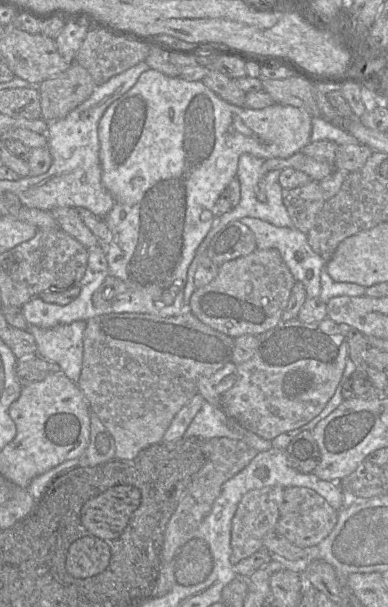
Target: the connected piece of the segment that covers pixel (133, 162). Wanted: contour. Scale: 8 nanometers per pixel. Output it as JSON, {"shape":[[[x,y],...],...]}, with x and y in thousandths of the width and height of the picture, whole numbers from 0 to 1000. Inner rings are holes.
{"shape":[[[394,114],[371,117],[343,143],[281,173],[253,204],[263,280],[260,297],[294,329],[289,344],[268,357],[273,371],[284,379],[284,395],[271,404],[278,442],[273,446],[232,451],[206,473],[204,486],[173,502],[157,504],[116,499],[103,491],[85,491],[67,498],[54,506],[54,514],[70,534],[126,542],[193,529],[222,530],[245,521],[281,516],[381,516],[415,522],[443,522],[485,512],[474,501],[474,474],[482,465],[485,442],[503,423],[510,407],[549,371],[557,357],[549,351],[554,333],[585,305],[608,292],[616,259],[629,252],[639,252],[680,264],[742,260],[776,249],[784,241],[802,234],[802,199],[804,191],[794,185],[758,175],[706,170],[678,180],[616,176],[570,163],[518,133],[485,133],[461,125],[436,127]]]}

